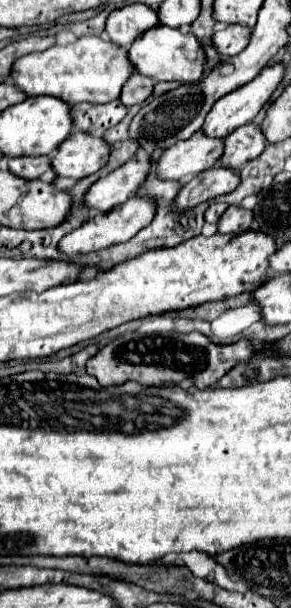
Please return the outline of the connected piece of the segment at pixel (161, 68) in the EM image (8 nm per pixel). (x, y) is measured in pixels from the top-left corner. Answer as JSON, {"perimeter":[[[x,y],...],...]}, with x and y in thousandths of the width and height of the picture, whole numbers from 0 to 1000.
{"perimeter":[[[546,39],[533,46],[512,46],[491,59],[478,59],[478,66],[450,72],[443,99],[457,102],[478,122],[512,125],[540,135],[608,132],[622,138],[670,138],[698,125],[704,82],[698,82],[698,69],[670,56],[629,53],[622,46],[574,46]]]}

